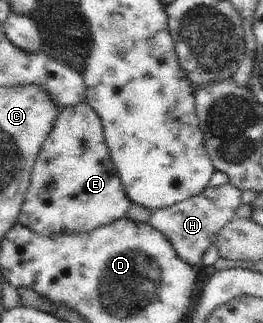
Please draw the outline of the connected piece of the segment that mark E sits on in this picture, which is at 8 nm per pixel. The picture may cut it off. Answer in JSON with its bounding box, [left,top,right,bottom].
[18,101,132,238]

